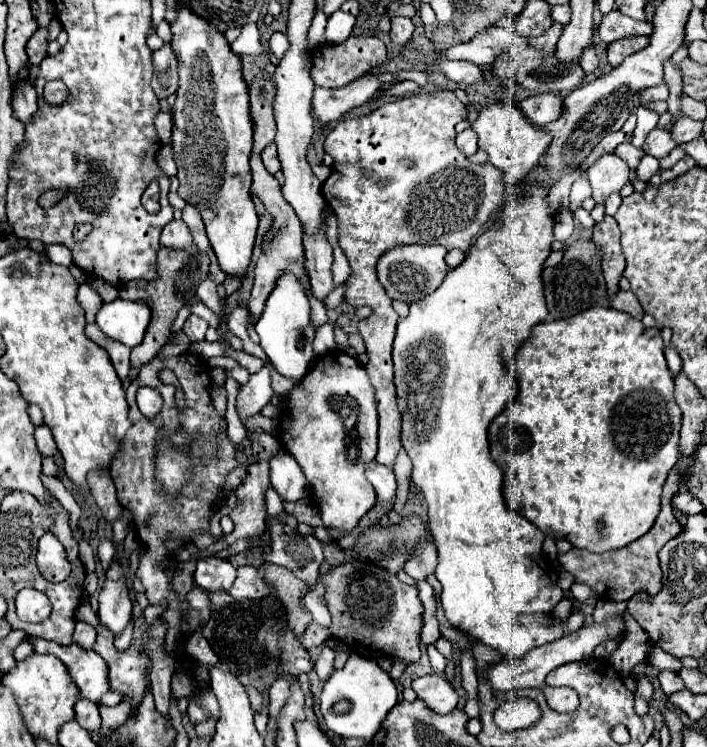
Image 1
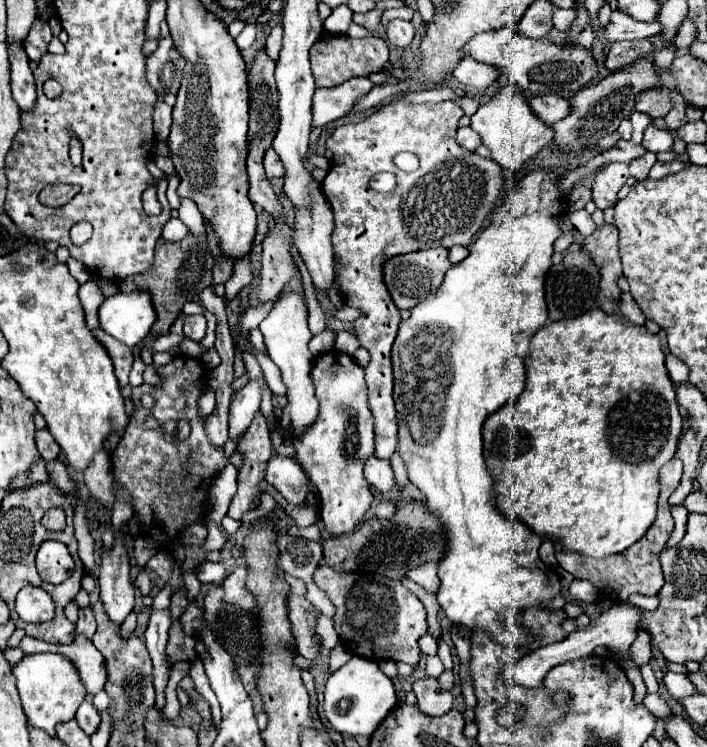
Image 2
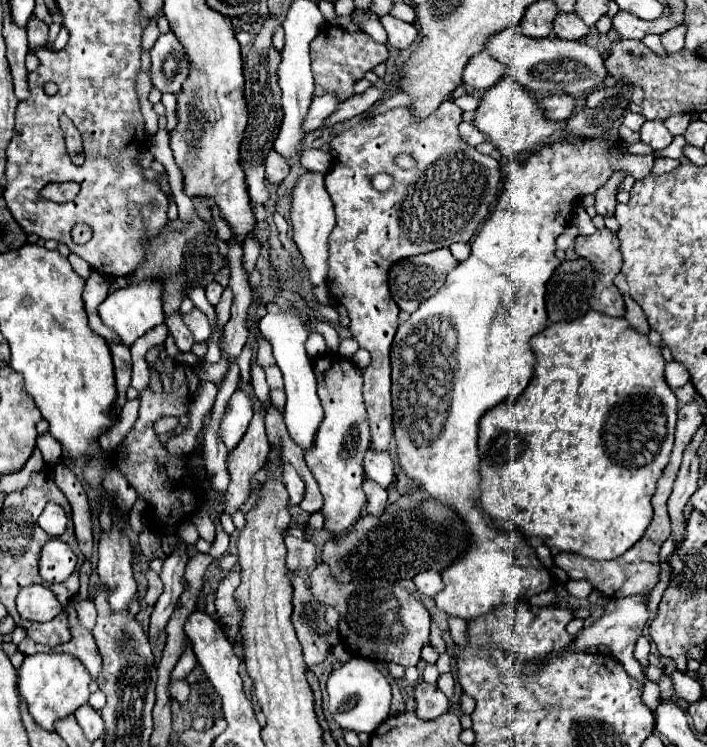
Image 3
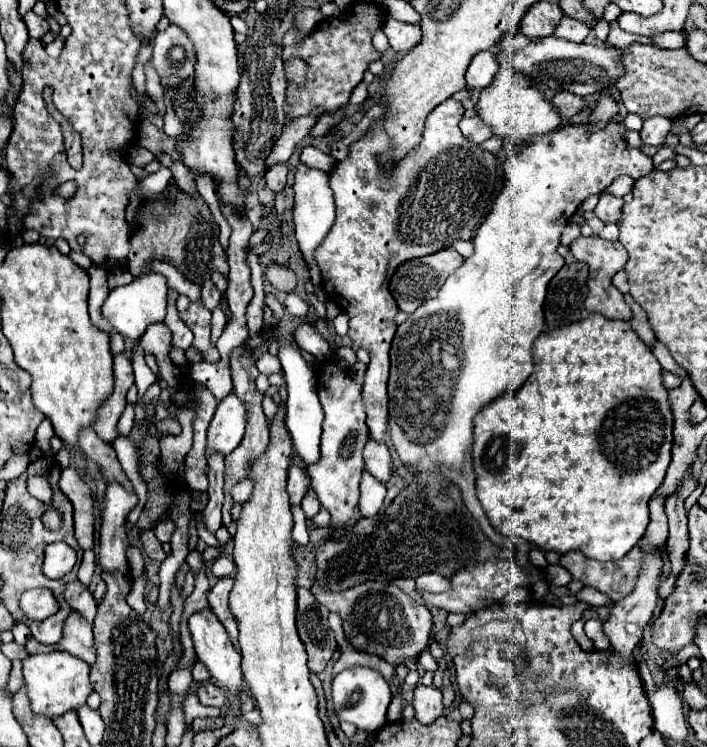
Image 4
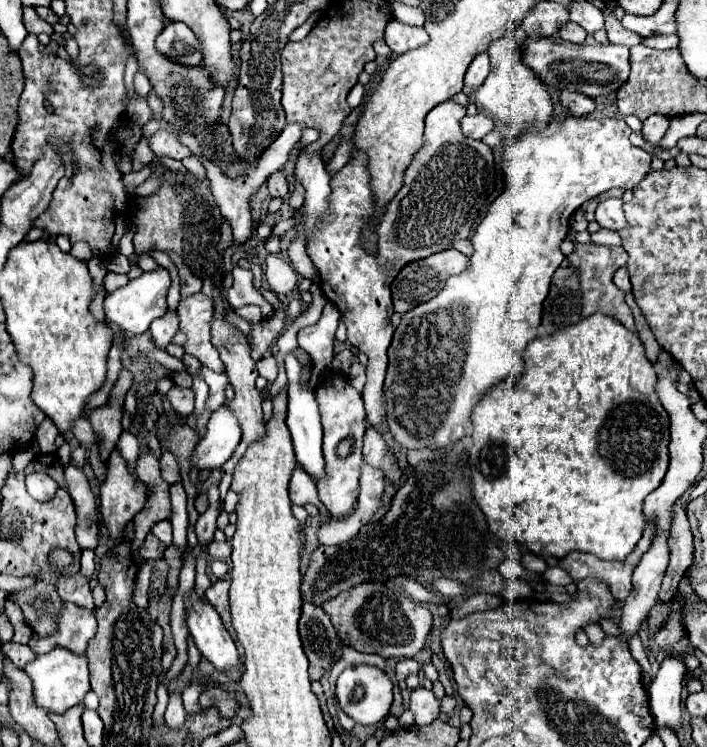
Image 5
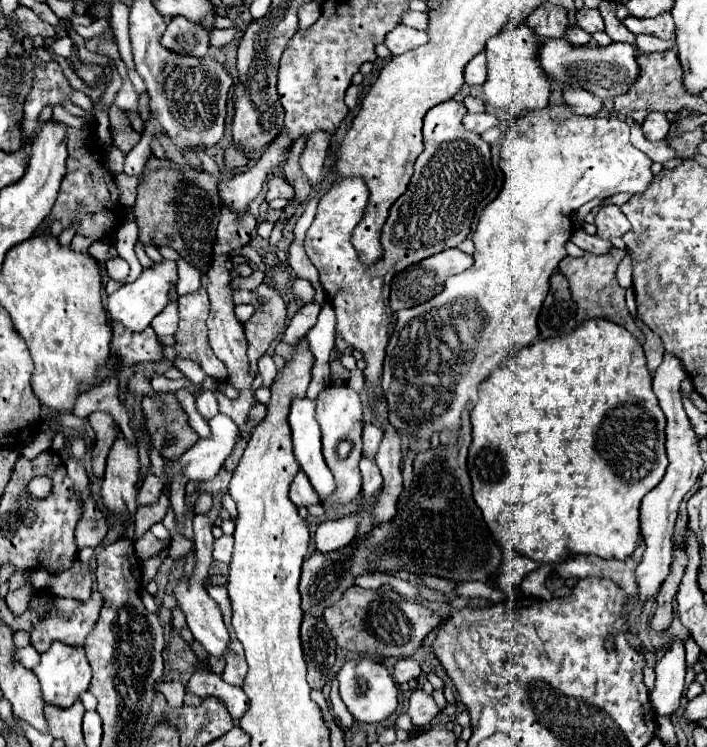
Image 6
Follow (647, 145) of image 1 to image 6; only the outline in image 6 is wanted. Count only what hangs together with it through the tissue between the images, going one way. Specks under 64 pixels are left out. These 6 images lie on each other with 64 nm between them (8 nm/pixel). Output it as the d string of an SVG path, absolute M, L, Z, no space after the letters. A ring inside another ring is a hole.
M652 112L646 116L646 120L642 122L642 130L644 130L644 136L652 142L658 142L658 140L664 140L668 130L670 130L670 124L664 116L664 112Z

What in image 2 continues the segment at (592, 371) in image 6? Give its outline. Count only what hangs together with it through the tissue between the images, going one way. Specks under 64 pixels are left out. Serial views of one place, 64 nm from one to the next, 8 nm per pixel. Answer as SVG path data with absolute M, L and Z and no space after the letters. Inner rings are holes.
M596 308L586 312L584 316L550 322L544 328L540 328L530 340L530 358L526 360L526 372L528 372L528 378L526 378L524 392L512 402L500 406L498 412L490 414L482 426L484 458L486 458L488 472L494 478L492 498L496 506L510 520L528 524L528 528L534 534L538 534L540 538L546 536L546 540L552 540L552 542L560 542L570 552L578 552L592 558L606 558L610 554L624 552L646 534L646 530L652 526L656 518L656 500L660 494L658 470L676 454L676 444L682 428L682 416L678 412L674 386L664 366L664 352L660 346L660 338L648 334L644 326L628 324L628 320L624 320L624 316L620 314L606 314Z

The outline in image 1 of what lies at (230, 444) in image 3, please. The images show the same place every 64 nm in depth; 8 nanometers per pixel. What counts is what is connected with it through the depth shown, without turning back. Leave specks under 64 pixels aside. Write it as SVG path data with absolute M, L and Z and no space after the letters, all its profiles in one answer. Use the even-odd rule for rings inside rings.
M262 368L258 374L252 374L250 380L240 388L236 398L236 410L246 424L246 420L254 414L258 414L274 396L274 390L270 386L270 368Z

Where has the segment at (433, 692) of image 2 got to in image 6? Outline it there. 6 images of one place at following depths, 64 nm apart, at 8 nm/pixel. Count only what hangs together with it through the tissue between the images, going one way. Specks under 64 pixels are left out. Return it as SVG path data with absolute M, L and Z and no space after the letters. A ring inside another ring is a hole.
M416 688L410 696L410 706L408 706L408 716L412 720L414 726L428 726L436 714L438 714L438 706L432 700L432 696L428 696L426 692L422 692L420 688Z

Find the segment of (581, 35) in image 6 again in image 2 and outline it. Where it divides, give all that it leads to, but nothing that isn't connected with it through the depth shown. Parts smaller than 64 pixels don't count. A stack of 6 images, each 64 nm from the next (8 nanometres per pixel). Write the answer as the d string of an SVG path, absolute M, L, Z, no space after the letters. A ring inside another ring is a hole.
M556 8L554 18L552 18L554 20L554 28L560 30L560 32L568 32L570 26L572 26L572 22L574 22L574 18L576 18L576 12L572 12L572 8L570 10Z

